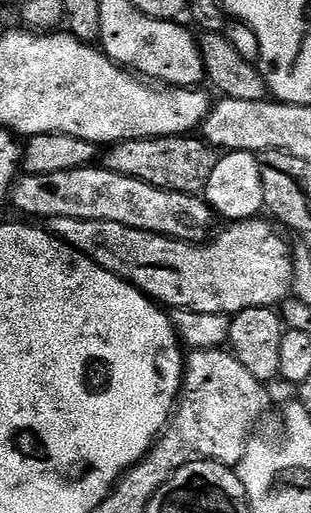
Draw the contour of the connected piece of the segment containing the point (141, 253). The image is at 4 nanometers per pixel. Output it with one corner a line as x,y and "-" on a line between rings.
60,216
51,218
48,225
61,241
87,253
98,265
105,265
106,269
125,277
148,297
171,310
233,315
252,307
281,306
292,293
292,245
262,220
227,224
227,229
215,241
205,243
181,241
152,230
140,230
124,222
104,219
89,221

